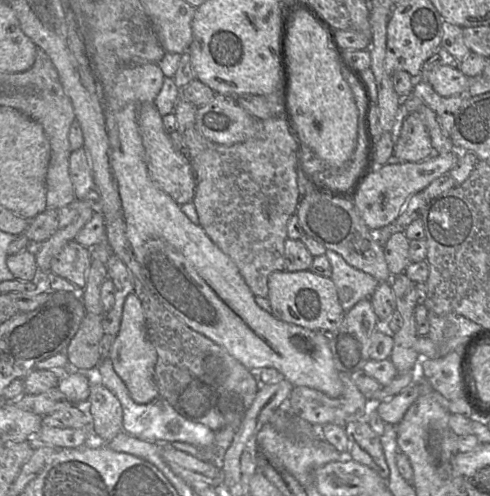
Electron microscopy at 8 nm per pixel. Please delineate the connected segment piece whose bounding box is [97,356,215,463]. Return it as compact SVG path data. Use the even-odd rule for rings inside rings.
M110 356L101 360L97 366L98 381L109 389L121 403L123 410L123 431L137 438L156 442L173 443L185 442L203 449L205 460L215 463L213 456L213 445L215 432L202 423L193 422L180 415L164 398L158 396L146 404L138 404L133 401L123 380L117 375L113 368Z

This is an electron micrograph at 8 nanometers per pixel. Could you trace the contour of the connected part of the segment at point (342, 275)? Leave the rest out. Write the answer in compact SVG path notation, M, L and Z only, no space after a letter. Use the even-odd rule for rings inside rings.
M327 249L324 255L330 262L330 279L336 286L339 301L346 312L360 300L372 297L379 284L374 277L349 265L333 250Z

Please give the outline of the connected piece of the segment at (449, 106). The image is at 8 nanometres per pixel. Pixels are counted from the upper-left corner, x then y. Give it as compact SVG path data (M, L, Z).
M416 80L412 94L421 99L436 114L443 133L448 137L459 108L469 96L466 92L462 95L442 97L423 80Z

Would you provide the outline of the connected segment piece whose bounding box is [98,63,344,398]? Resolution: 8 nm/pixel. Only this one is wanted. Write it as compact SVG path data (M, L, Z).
M146 63L98 69L126 236L149 289L168 311L225 348L248 370L275 368L293 387L306 386L331 398L340 397L344 385L323 332L284 322L259 307L235 263L153 182L139 132L138 112L142 104L154 102L160 93L165 78L160 66Z

